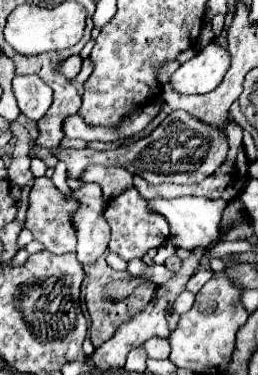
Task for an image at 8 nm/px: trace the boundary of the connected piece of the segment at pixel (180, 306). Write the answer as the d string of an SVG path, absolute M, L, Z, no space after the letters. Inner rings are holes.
M184 290L175 300L172 308L178 313L183 314L191 309L195 300L195 294Z

